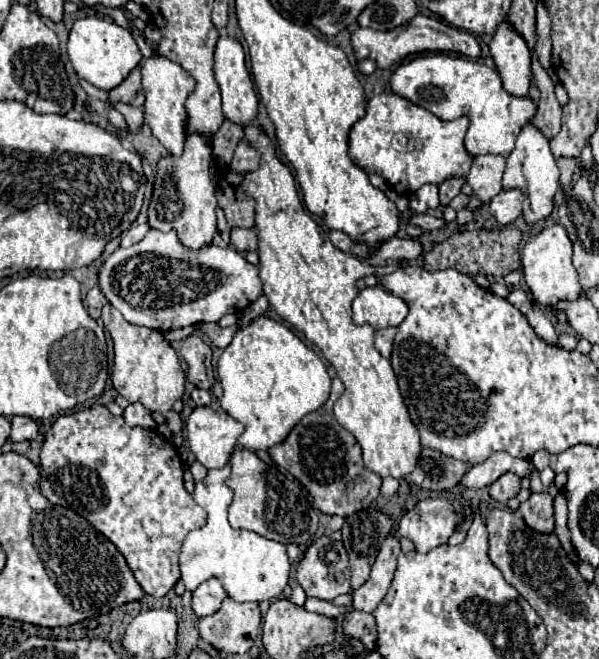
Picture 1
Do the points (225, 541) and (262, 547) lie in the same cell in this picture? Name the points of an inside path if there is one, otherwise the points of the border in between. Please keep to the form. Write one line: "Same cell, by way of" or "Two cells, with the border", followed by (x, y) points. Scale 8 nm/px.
Same cell, by way of (228, 549)

